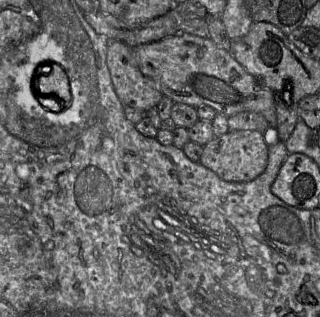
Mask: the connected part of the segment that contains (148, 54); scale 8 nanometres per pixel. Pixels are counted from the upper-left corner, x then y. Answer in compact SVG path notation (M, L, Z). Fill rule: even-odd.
M176 34L159 41L131 47L139 70L155 82L158 90L173 102L184 103L195 108L210 106L218 113L230 117L234 114L251 111L262 114L270 124L276 126L274 92L262 85L233 57L230 51L216 45L210 38L190 34Z

